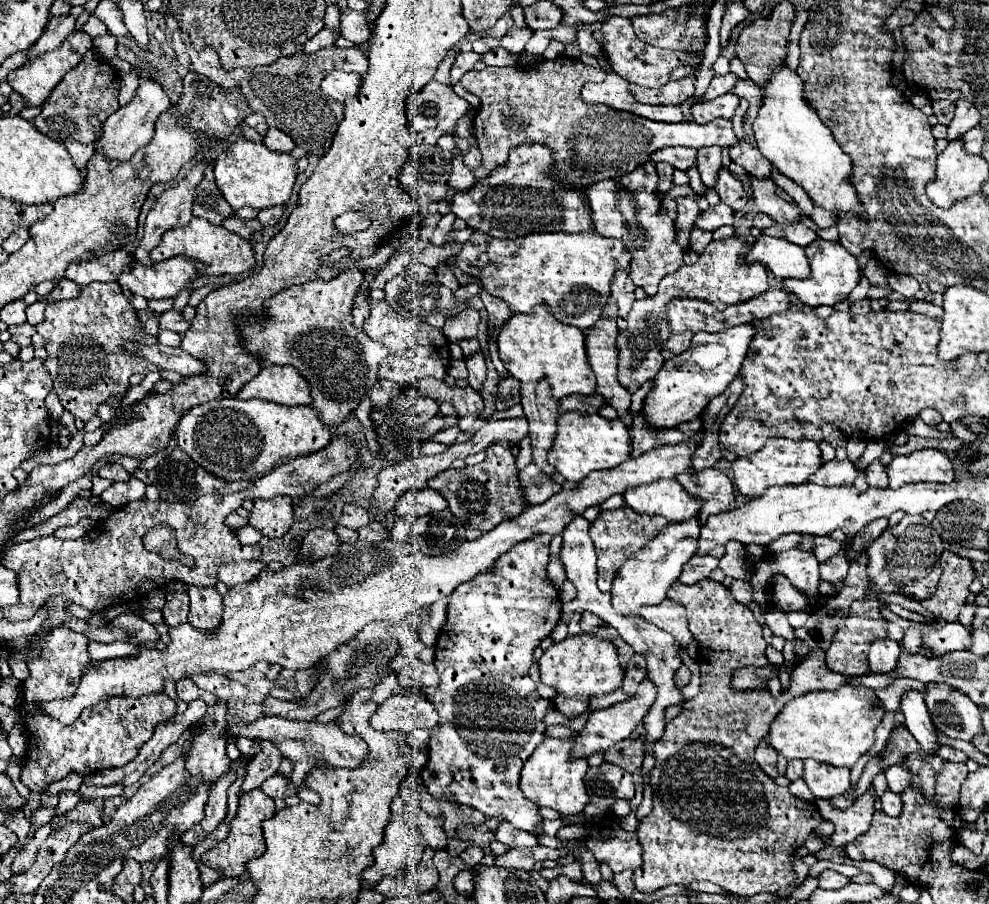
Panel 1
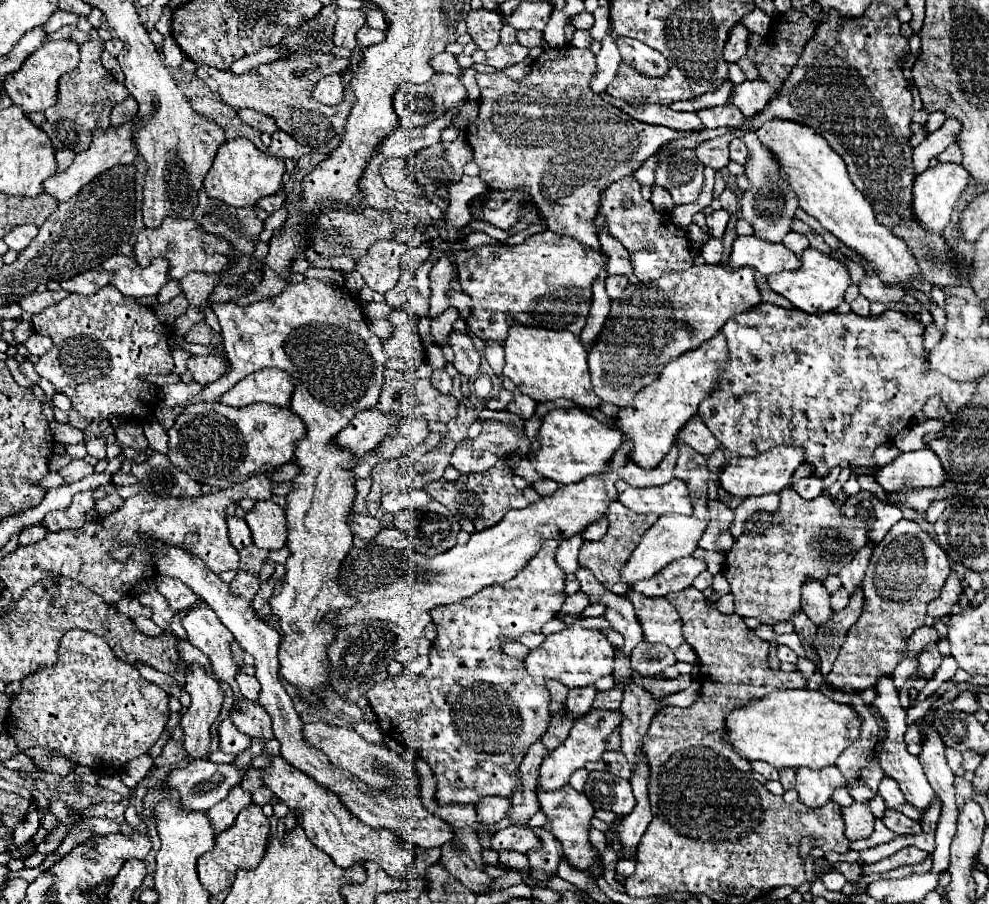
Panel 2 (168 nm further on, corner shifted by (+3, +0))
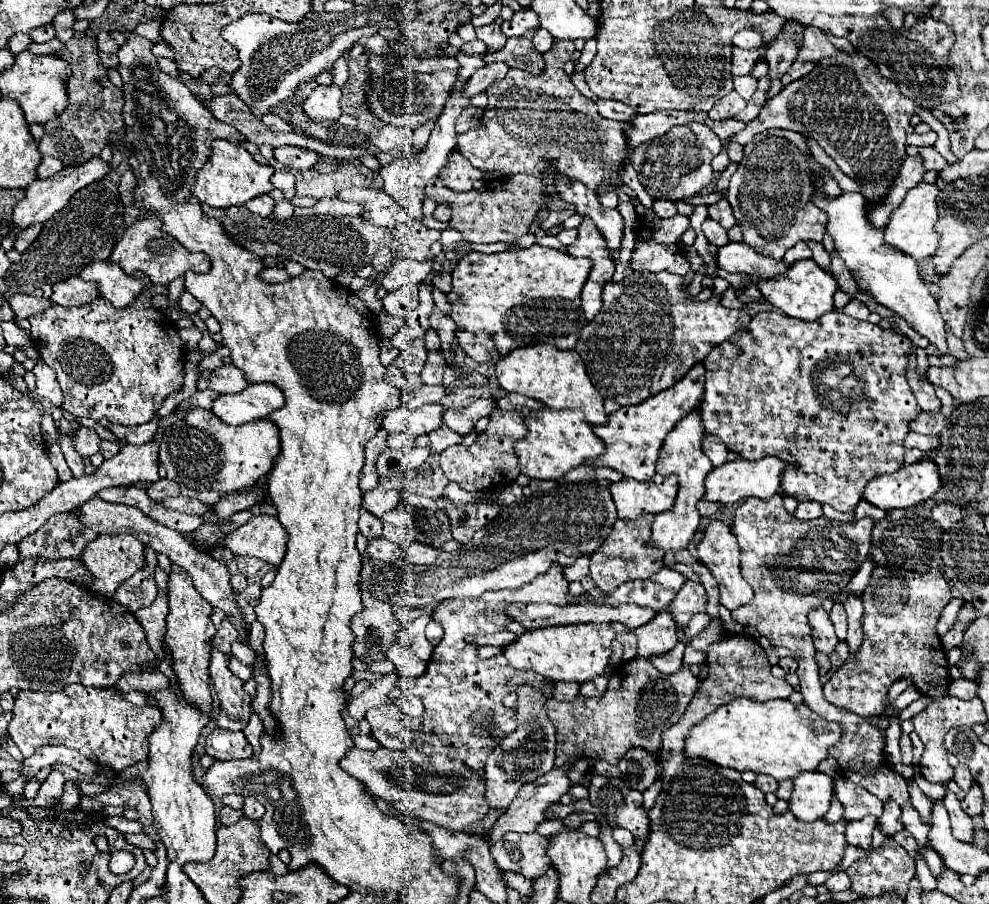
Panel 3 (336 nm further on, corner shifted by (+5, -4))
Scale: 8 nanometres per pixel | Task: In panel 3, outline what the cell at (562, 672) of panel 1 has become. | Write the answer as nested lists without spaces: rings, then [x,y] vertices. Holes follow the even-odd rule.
[[[584,623],[584,625],[564,625],[564,627],[546,627],[534,629],[520,635],[516,641],[504,647],[506,659],[520,671],[534,671],[552,681],[576,681],[588,683],[594,681],[610,663],[614,629],[604,623]]]

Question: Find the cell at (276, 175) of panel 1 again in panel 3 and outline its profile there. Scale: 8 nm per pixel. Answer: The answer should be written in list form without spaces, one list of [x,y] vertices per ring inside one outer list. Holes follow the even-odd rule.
[[[216,139],[212,143],[210,159],[196,175],[192,195],[198,197],[198,201],[202,201],[202,203],[206,203],[210,207],[220,207],[220,209],[226,209],[232,205],[244,205],[246,201],[254,199],[258,195],[270,193],[274,189],[274,185],[270,183],[272,175],[274,175],[274,169],[254,161],[254,157],[242,145],[236,145],[236,143],[230,143],[224,139]]]

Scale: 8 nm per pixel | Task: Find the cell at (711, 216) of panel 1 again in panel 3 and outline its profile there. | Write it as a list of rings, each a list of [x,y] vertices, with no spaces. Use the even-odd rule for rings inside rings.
[[[708,217],[708,219],[702,223],[702,229],[704,229],[704,235],[706,235],[706,239],[708,239],[710,243],[714,243],[714,245],[718,245],[718,247],[722,247],[722,245],[728,243],[728,233],[726,233],[726,229],[724,229],[720,223],[716,223],[714,219]]]

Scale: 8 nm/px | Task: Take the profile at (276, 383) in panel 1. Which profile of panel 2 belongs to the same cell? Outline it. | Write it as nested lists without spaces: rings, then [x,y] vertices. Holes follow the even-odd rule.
[[[266,369],[238,381],[230,391],[220,397],[220,403],[226,403],[230,407],[246,407],[252,403],[288,407],[292,391],[294,385],[290,383],[290,375],[278,369]]]

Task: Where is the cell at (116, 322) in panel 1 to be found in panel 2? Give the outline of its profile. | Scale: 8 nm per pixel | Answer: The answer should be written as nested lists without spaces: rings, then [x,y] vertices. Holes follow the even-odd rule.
[[[106,287],[98,291],[98,295],[68,295],[60,303],[54,303],[46,307],[44,311],[36,313],[32,317],[34,331],[40,335],[46,335],[52,339],[54,347],[40,357],[40,361],[34,365],[36,373],[44,379],[48,379],[54,389],[66,393],[72,401],[72,407],[86,417],[88,421],[94,419],[112,419],[112,417],[124,417],[142,421],[150,418],[156,405],[156,393],[150,391],[150,383],[146,381],[146,375],[156,373],[172,373],[174,361],[170,355],[168,345],[168,333],[170,329],[164,327],[154,311],[146,305],[140,305],[134,297],[122,295],[114,287]]]

